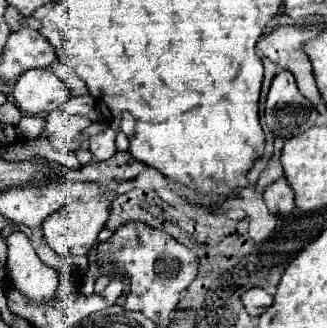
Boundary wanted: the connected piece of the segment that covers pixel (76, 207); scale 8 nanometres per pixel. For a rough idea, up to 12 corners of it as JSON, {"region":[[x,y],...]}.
{"region":[[112,195],[68,201],[42,223],[58,255],[88,255]]}

